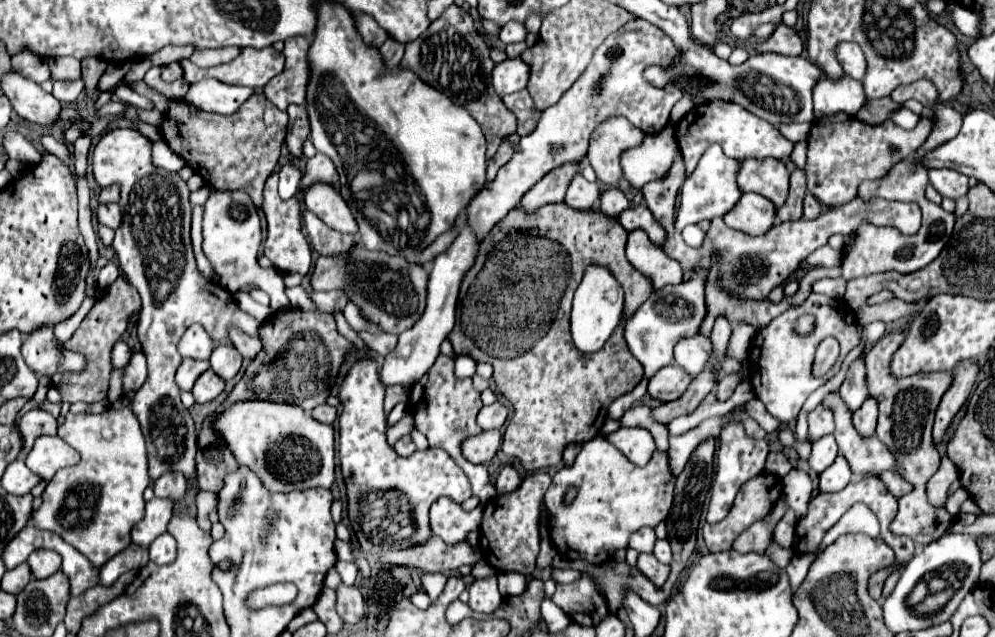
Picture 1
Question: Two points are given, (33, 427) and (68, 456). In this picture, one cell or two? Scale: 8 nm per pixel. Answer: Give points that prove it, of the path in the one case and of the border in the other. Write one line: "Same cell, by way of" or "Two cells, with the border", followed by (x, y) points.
Two cells, with the border (26, 453), (28, 453), (32, 449), (34, 442), (37, 440), (37, 437), (43, 435), (57, 435)

